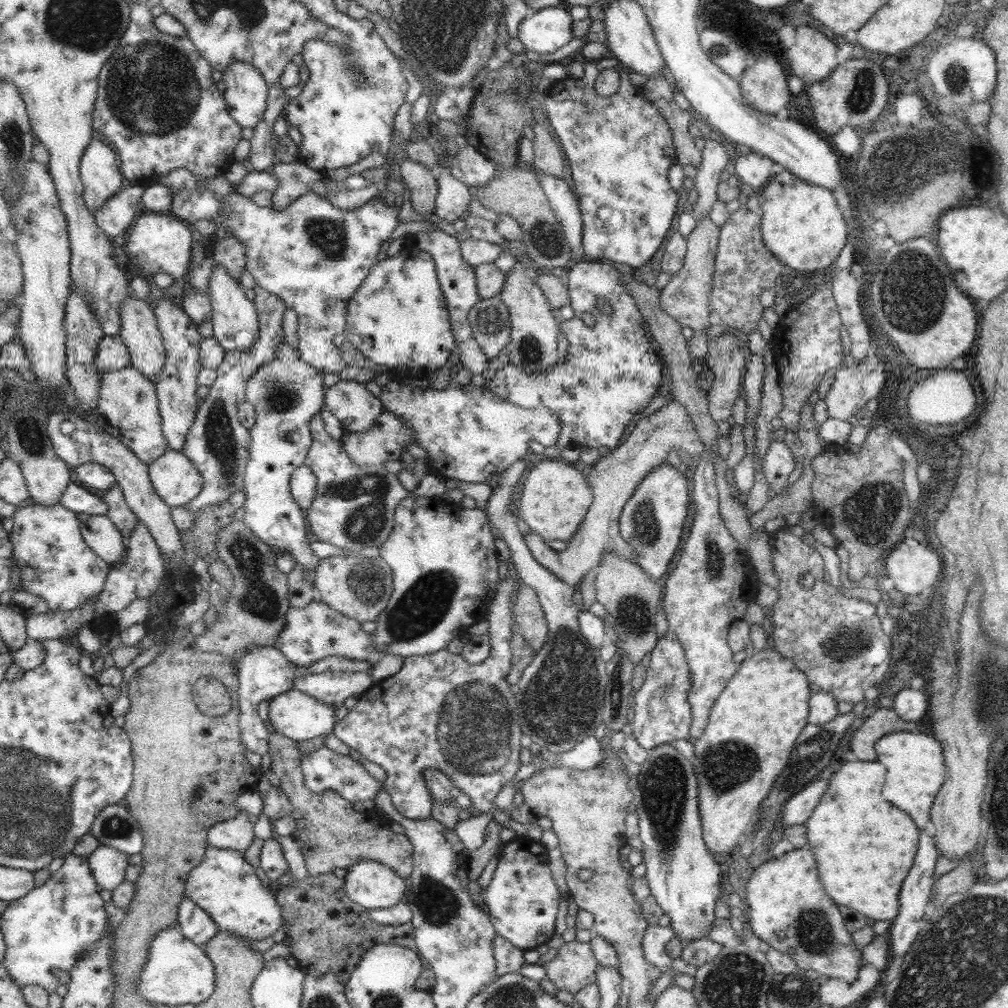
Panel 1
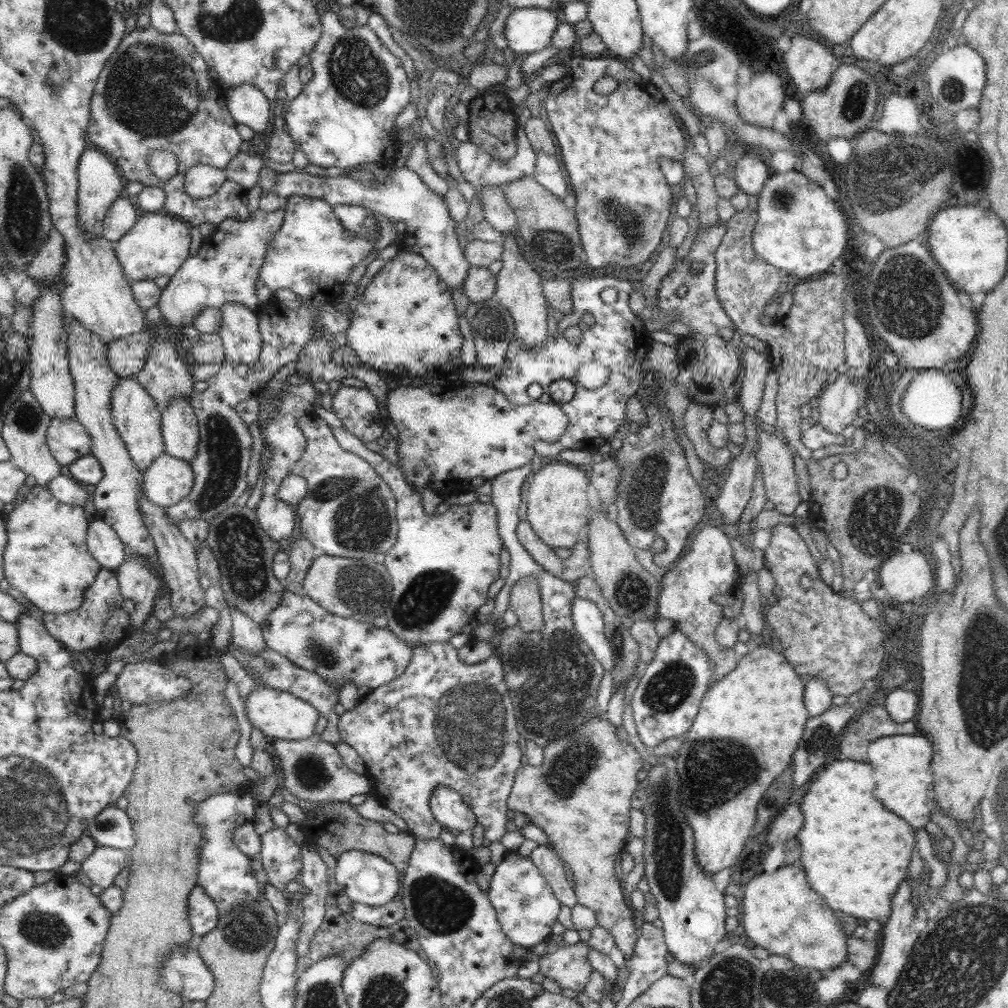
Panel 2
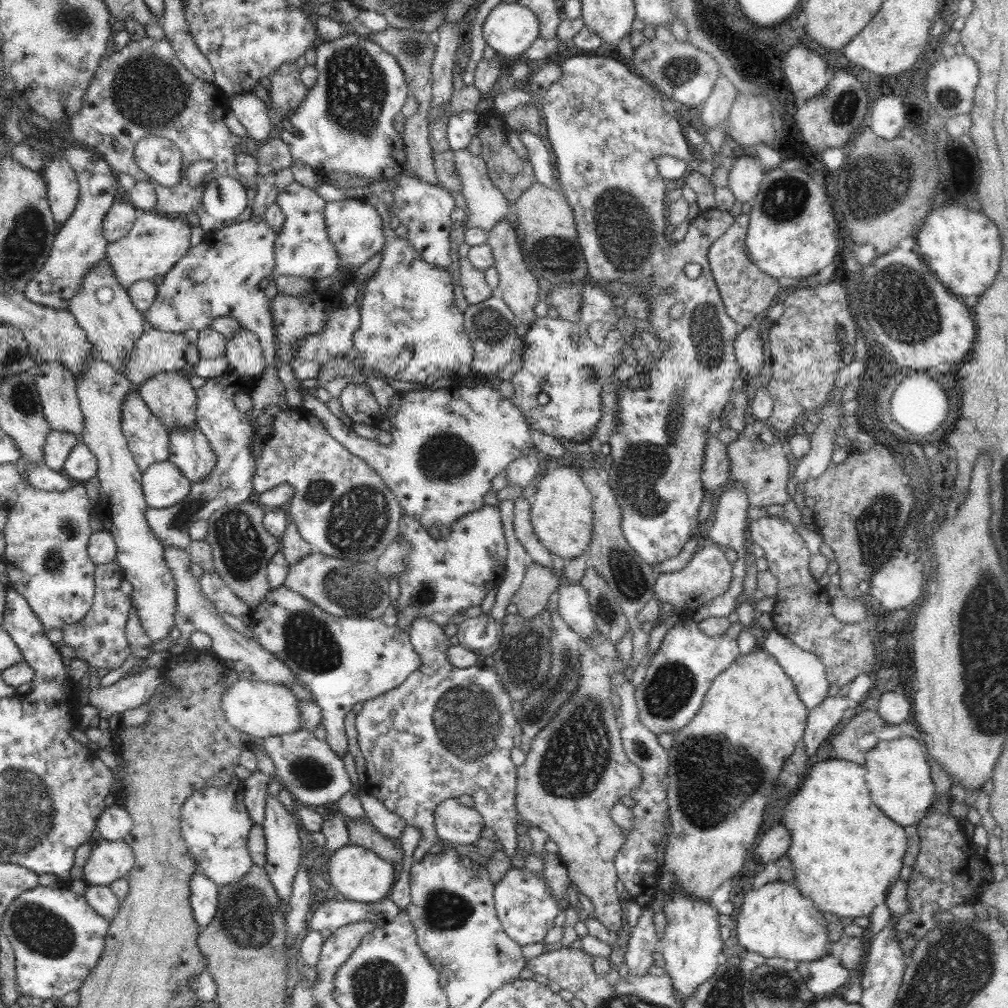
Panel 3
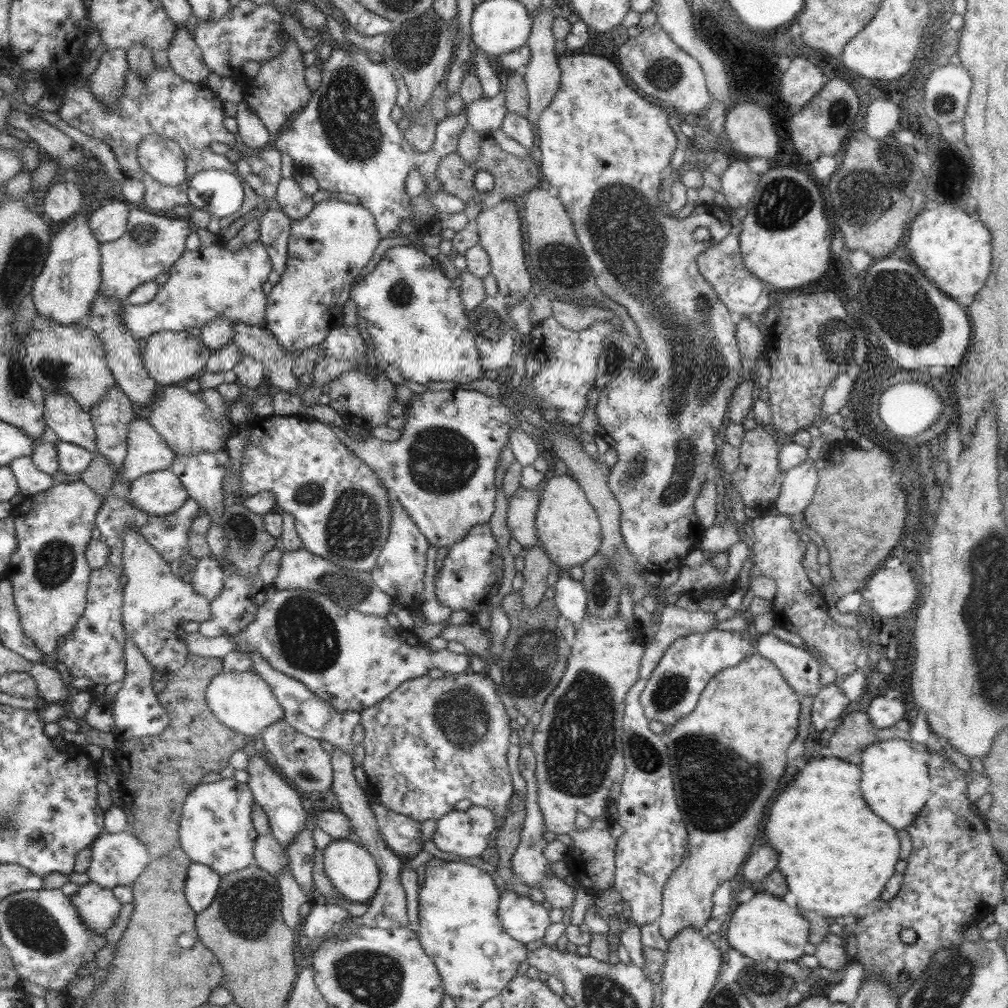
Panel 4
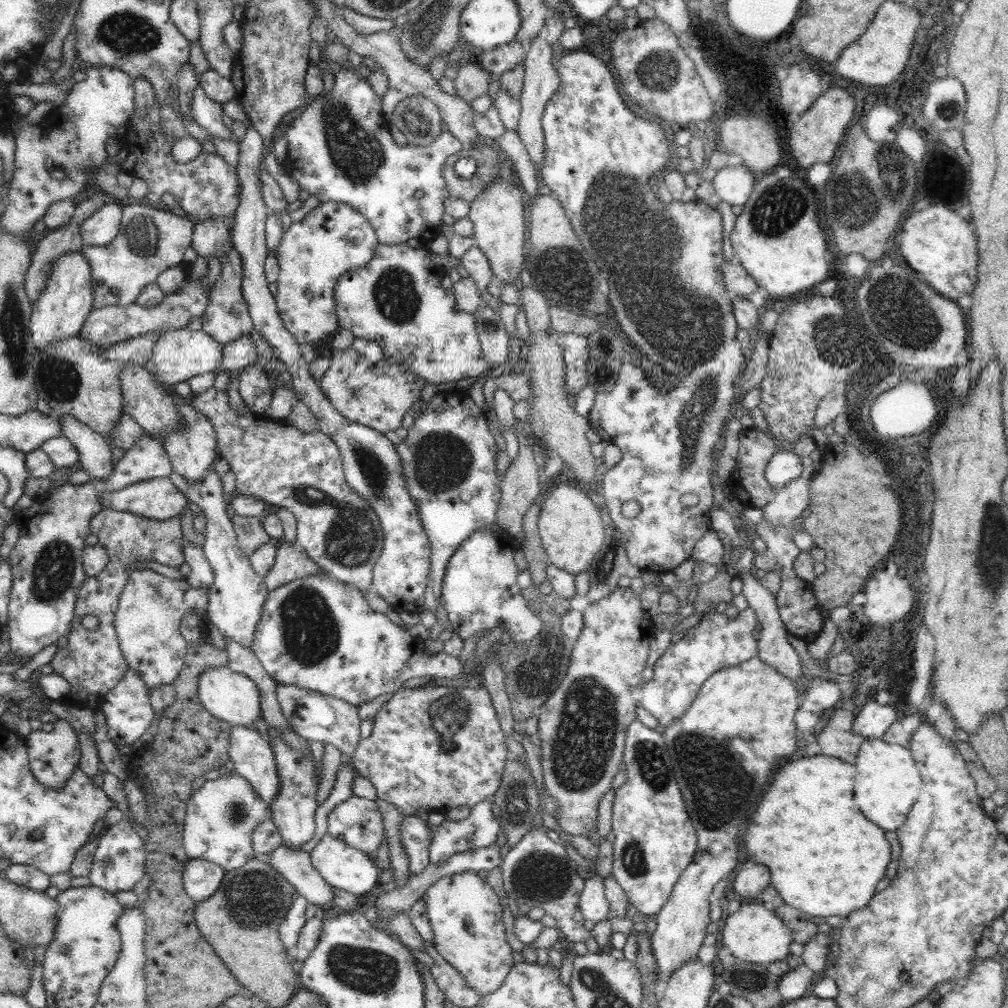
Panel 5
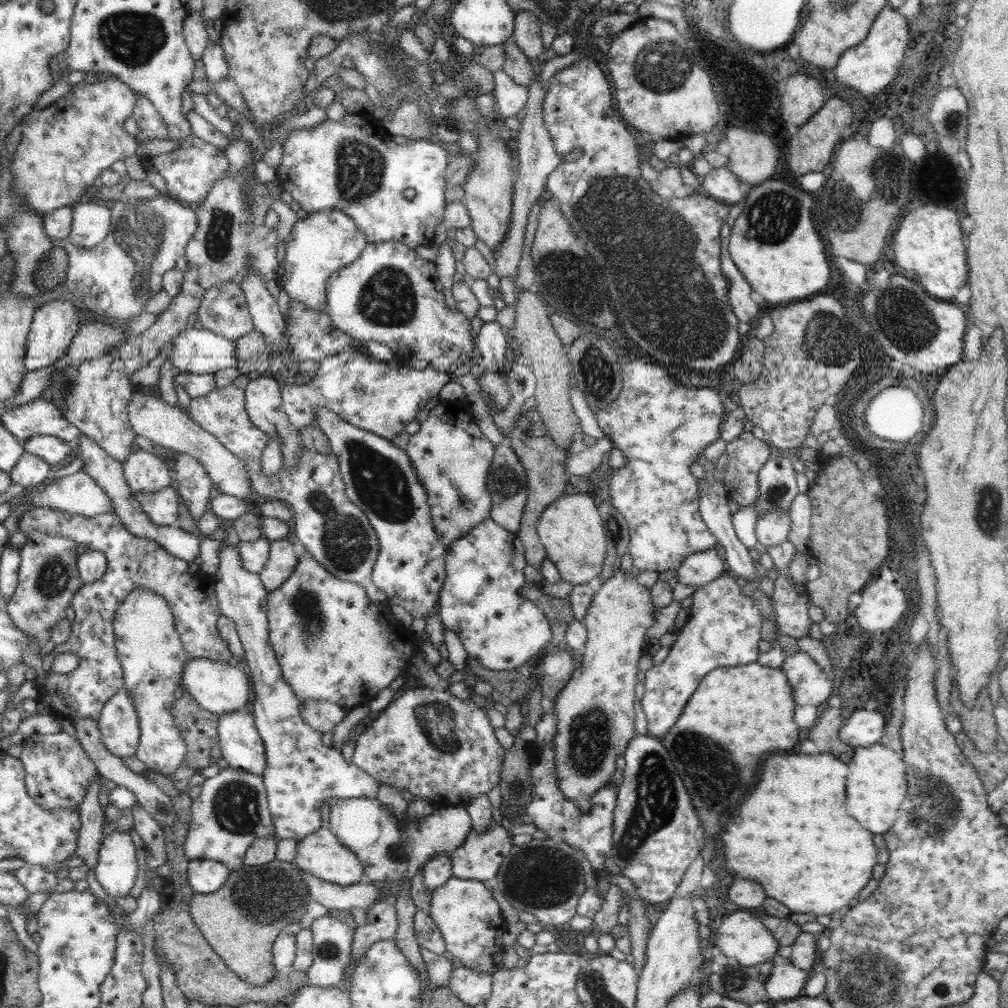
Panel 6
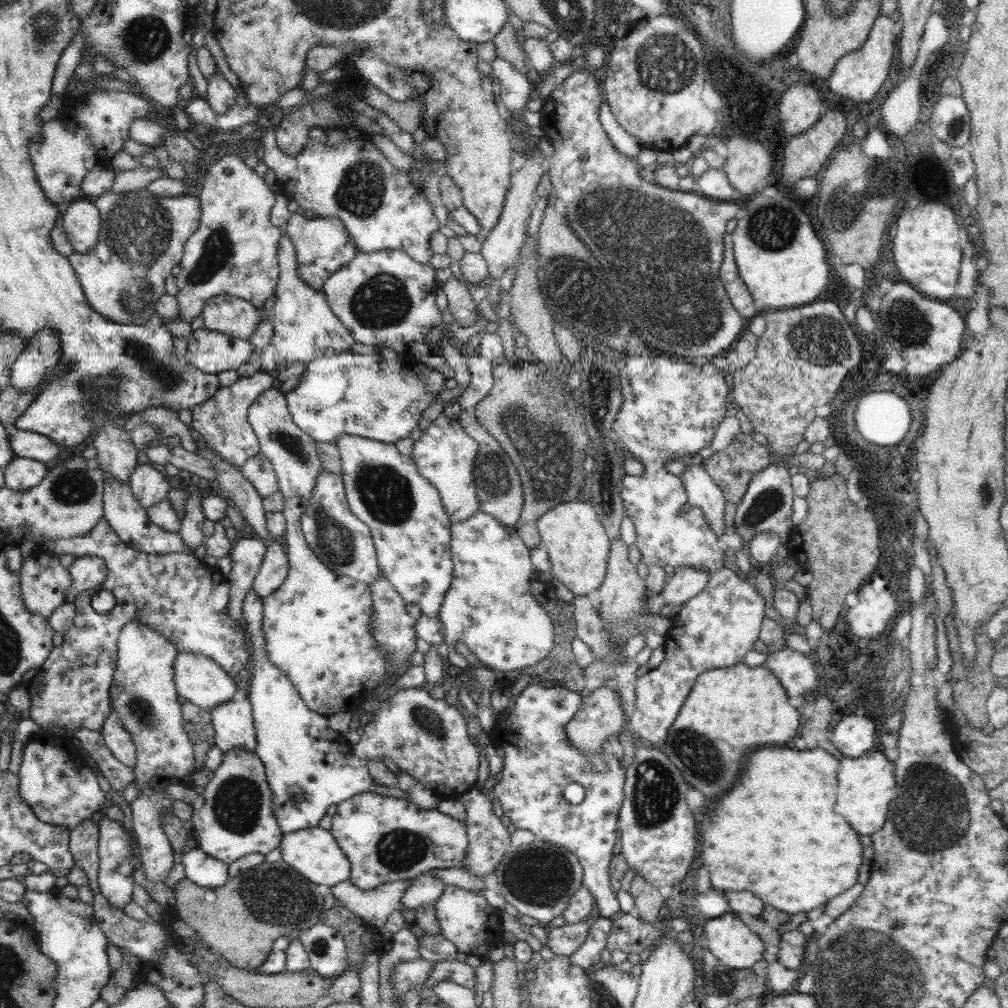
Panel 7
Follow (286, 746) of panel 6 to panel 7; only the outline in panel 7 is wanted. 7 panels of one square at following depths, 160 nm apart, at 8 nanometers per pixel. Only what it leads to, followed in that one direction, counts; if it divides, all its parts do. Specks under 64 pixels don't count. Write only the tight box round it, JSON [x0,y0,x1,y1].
[242,590,380,833]

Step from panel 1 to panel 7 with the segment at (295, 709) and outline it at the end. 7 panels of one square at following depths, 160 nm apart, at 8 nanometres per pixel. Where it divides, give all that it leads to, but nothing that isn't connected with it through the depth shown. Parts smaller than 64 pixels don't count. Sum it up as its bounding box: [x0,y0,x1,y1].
[174,652,237,712]

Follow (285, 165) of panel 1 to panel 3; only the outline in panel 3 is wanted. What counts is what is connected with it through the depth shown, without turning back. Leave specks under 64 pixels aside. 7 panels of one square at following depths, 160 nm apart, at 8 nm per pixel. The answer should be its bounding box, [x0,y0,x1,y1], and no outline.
[143,216,292,412]

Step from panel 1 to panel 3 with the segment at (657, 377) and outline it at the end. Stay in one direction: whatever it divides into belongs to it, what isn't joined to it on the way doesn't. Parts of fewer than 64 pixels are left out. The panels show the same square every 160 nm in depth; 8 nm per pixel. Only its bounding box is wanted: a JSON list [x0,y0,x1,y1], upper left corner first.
[509,286,625,443]

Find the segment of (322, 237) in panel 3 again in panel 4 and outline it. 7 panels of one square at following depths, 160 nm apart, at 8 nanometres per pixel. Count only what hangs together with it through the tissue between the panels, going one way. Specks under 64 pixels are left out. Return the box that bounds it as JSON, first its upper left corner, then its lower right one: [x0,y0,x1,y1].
[274,178,314,220]

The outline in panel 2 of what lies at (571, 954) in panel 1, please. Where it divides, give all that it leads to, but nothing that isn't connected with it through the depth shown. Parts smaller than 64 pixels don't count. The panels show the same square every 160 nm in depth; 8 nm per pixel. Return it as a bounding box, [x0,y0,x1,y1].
[539,942,593,991]

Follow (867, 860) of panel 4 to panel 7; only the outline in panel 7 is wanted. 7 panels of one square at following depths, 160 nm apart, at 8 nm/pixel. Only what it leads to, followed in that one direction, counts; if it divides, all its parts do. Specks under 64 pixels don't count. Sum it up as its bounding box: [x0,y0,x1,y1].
[700,748,862,914]

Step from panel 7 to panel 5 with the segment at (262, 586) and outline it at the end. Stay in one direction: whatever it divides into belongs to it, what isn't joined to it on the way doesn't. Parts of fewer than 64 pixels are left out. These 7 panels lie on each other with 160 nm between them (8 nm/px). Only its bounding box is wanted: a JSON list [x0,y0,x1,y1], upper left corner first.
[264,542,324,592]

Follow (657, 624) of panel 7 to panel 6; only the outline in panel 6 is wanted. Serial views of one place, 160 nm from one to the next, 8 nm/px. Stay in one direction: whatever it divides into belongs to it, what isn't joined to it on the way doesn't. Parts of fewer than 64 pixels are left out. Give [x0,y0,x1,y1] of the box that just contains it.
[552,569,657,812]

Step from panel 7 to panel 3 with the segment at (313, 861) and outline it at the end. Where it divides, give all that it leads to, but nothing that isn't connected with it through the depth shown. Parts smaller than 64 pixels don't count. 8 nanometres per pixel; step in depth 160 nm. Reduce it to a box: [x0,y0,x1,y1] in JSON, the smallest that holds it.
[328,844,398,902]

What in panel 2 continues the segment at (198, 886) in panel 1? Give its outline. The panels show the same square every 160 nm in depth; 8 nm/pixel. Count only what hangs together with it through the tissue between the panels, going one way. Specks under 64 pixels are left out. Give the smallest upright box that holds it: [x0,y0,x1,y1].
[193,791,262,914]

